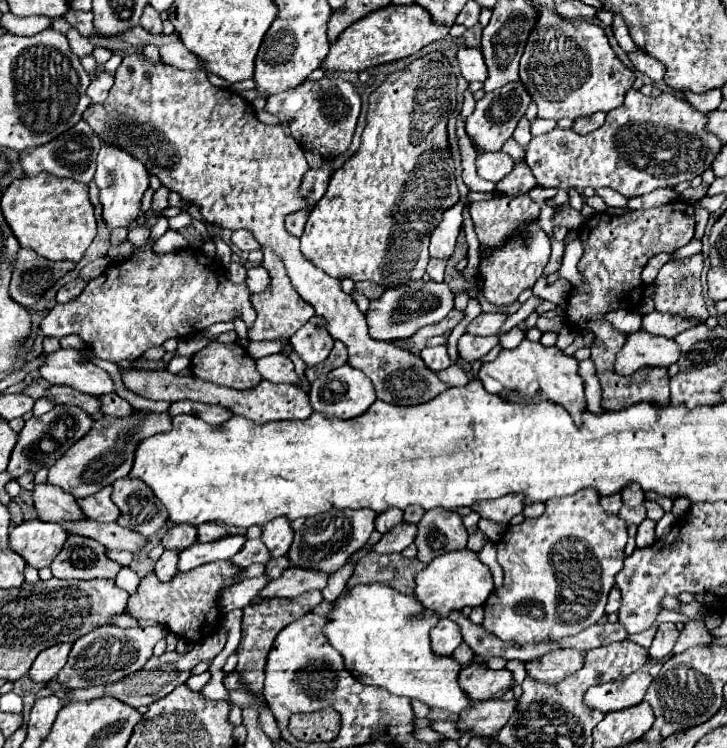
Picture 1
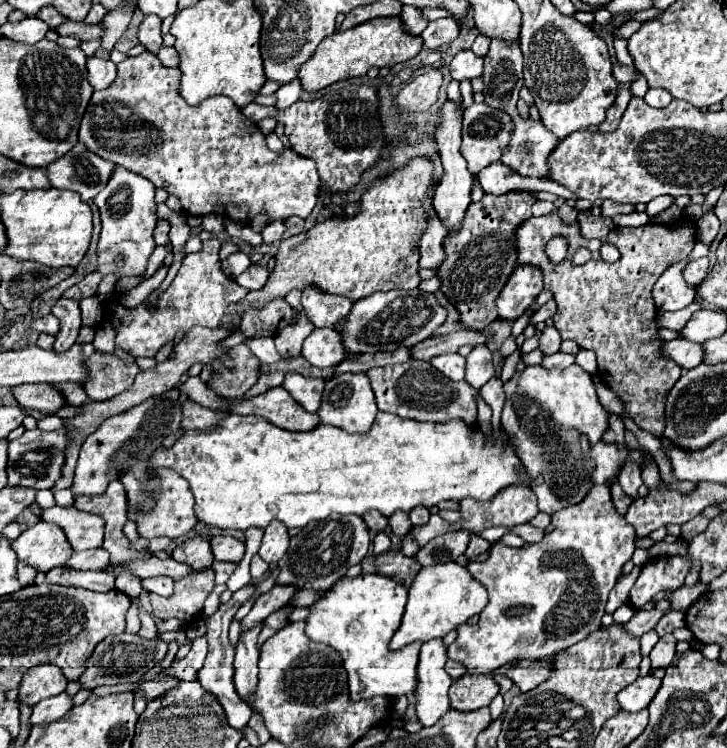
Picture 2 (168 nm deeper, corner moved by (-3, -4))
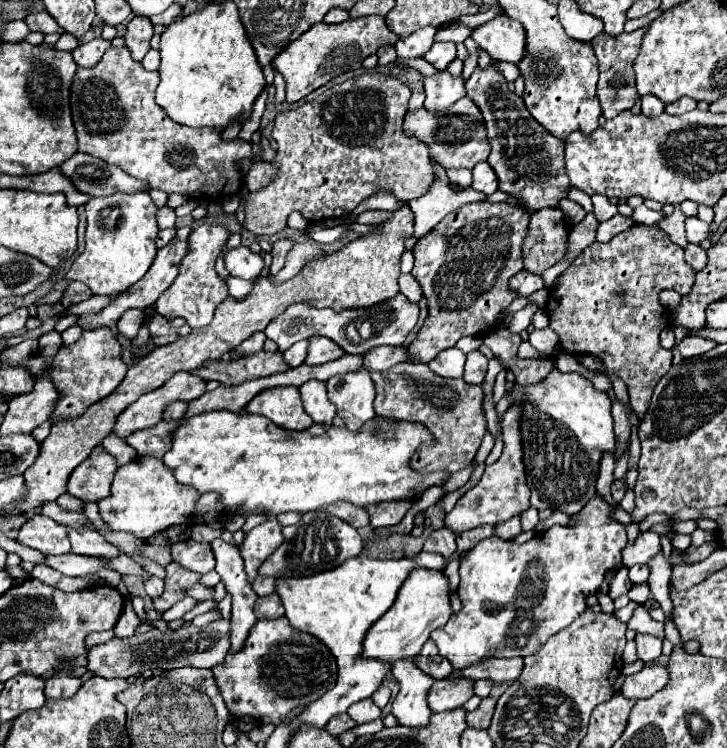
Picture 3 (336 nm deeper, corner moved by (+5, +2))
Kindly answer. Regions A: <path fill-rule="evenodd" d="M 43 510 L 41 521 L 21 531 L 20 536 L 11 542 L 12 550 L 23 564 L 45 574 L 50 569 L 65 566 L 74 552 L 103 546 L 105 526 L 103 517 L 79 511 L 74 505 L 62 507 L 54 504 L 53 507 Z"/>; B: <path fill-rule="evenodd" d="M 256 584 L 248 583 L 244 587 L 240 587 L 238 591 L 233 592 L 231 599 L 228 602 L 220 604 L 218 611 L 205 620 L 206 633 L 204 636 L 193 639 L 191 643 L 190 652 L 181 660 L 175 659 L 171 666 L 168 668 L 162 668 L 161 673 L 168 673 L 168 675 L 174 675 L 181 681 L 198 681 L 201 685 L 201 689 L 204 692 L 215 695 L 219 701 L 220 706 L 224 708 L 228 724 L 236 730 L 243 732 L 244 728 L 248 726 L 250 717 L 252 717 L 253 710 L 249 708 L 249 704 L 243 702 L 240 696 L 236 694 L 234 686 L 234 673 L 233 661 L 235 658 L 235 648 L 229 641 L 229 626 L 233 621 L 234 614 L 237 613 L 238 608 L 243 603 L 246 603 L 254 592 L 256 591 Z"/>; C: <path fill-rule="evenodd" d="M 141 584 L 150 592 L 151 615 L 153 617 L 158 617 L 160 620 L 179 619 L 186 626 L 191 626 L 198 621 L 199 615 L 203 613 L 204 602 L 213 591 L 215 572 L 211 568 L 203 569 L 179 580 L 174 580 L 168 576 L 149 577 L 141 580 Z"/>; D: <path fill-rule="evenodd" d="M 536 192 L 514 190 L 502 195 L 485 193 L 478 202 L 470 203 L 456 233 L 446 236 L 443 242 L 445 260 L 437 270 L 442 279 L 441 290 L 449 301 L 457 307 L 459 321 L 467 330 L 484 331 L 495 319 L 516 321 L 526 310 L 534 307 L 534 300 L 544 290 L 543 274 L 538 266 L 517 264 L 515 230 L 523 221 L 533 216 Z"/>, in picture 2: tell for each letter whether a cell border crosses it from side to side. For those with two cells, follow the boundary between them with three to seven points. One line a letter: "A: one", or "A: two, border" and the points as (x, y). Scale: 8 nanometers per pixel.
A: two, border (41, 520), (52, 522), (59, 526), (74, 551)
B: two, border (205, 635), (207, 638), (207, 653), (202, 666), (196, 673), (197, 679)
C: two, border (175, 580), (169, 595), (150, 592)
D: two, border (517, 264), (505, 280), (494, 301), (499, 318)

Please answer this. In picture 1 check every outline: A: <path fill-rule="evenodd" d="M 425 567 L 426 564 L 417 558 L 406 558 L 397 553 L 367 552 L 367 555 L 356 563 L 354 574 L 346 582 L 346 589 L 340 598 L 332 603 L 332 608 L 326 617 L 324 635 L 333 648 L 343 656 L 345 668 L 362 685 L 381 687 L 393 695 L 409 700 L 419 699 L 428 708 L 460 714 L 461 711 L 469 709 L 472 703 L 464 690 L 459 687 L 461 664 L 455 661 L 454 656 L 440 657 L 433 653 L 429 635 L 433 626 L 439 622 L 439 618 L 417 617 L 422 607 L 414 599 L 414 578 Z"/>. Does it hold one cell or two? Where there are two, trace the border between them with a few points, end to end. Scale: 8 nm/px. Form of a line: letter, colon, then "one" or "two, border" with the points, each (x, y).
A: two, border (346, 589), (360, 583), (385, 582), (400, 592), (413, 596)

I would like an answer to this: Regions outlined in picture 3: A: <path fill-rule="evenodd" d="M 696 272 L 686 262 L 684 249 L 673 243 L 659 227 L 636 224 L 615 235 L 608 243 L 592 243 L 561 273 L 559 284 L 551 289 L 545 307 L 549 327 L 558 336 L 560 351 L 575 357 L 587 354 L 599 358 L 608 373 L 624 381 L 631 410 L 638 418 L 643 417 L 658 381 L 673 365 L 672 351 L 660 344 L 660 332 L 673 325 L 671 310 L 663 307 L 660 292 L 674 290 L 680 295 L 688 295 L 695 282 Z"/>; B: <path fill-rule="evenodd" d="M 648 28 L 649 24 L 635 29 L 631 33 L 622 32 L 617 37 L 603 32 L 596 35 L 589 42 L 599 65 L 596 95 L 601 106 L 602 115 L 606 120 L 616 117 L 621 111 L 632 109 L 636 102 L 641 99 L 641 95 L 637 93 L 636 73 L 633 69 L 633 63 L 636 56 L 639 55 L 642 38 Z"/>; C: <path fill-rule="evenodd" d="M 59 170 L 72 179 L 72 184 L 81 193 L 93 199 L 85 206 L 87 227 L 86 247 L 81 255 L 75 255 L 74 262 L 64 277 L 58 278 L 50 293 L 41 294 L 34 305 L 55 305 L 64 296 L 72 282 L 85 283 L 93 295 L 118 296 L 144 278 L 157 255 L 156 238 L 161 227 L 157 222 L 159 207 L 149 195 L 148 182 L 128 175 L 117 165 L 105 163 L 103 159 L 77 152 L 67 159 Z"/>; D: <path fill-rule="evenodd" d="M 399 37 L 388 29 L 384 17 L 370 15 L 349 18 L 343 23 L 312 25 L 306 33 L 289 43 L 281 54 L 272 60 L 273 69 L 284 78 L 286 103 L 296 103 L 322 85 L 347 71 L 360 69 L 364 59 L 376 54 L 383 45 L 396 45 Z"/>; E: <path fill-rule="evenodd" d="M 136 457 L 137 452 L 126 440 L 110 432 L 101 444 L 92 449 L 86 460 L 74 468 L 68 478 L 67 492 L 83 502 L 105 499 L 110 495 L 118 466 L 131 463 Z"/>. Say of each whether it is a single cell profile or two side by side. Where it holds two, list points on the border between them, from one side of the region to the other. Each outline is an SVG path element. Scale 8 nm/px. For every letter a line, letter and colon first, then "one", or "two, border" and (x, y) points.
A: one
B: one
C: two, border (148, 192), (114, 192), (104, 196), (92, 197)
D: one
E: two, border (101, 444), (116, 459), (118, 465)

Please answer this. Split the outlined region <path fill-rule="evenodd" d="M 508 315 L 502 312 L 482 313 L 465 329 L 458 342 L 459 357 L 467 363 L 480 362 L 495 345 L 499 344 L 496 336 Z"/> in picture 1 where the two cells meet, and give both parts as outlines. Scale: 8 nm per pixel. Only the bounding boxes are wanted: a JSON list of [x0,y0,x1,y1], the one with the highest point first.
[[464,312,508,336],[458,333,499,363]]

